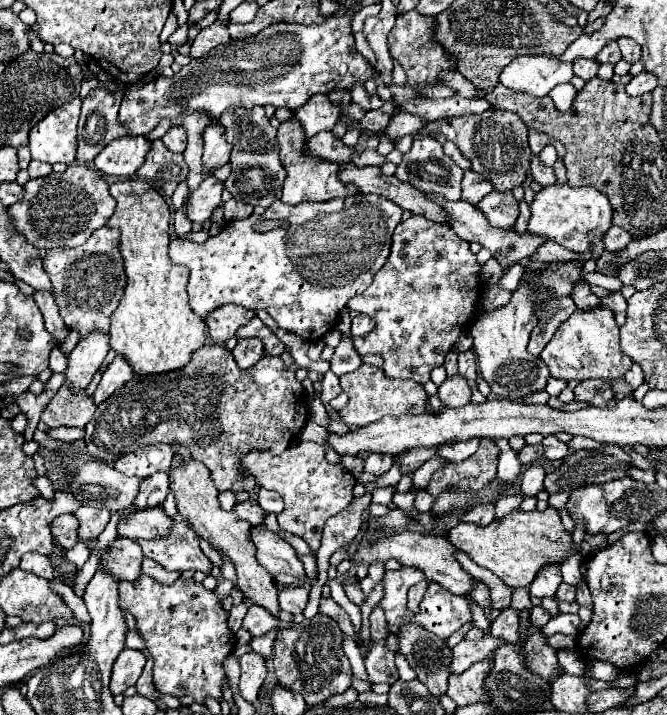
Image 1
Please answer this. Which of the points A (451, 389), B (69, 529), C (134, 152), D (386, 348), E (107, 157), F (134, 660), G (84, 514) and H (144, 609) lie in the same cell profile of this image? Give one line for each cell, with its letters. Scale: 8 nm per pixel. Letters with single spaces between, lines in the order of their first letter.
A
B
C E
D
F
G
H

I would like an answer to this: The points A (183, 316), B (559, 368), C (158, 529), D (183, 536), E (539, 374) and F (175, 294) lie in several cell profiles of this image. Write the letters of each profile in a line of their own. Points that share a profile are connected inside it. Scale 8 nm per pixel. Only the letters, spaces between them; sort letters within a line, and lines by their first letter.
A F
B
C
D
E

